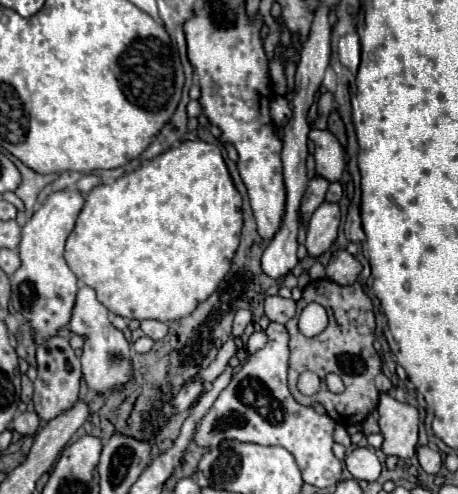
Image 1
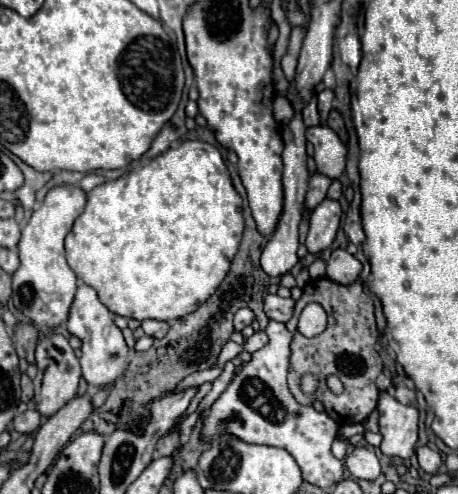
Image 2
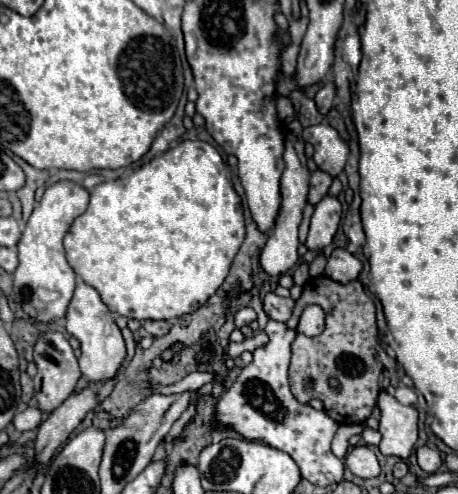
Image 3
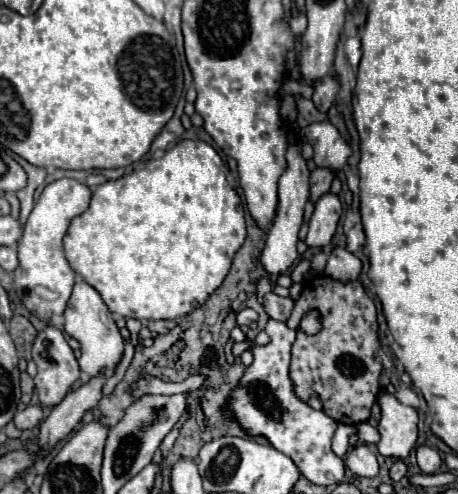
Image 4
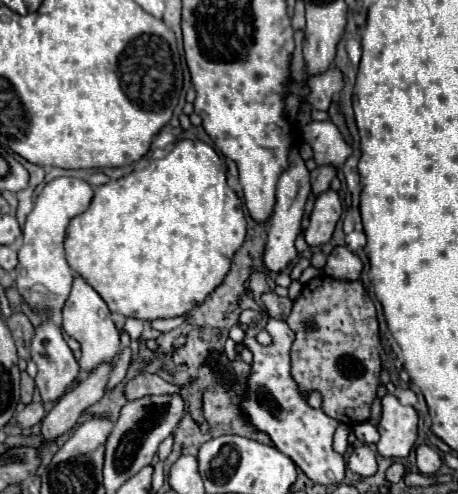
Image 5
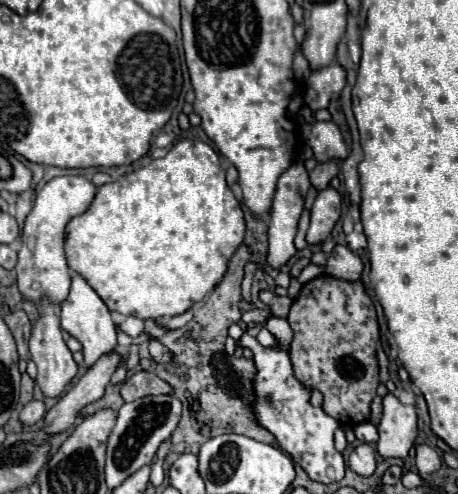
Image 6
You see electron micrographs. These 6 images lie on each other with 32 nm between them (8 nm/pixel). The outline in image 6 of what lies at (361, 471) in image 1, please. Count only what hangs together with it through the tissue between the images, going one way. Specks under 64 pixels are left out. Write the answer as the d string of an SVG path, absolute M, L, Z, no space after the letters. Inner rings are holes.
M360 444L348 458L350 468L360 476L372 476L376 470L376 454L370 444Z

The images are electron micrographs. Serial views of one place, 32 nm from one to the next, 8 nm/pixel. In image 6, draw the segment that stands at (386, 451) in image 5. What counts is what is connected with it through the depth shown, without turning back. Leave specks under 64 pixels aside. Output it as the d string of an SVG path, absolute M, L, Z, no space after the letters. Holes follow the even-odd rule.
M394 394L384 396L378 454L382 458L406 458L416 440L416 406L404 406Z

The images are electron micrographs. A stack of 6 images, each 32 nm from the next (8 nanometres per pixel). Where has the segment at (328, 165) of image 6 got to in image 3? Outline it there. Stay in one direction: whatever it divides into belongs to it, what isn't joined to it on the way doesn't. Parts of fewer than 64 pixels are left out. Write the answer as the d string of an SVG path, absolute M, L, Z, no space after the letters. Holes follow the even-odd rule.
M316 170L316 172L312 172L308 202L310 202L310 204L318 204L318 202L328 194L330 184L332 184L332 176L330 176L328 172L324 172L324 170Z

